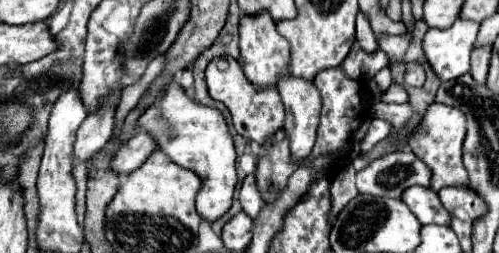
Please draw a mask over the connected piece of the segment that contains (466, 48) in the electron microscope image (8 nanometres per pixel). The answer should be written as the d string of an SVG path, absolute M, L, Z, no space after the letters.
M455 20L455 24L447 30L427 30L423 38L423 52L441 82L469 72L469 56L477 32L479 24L471 20Z

